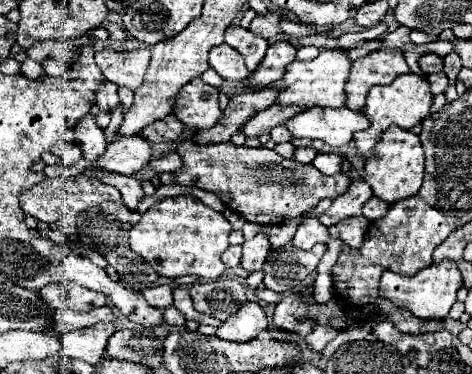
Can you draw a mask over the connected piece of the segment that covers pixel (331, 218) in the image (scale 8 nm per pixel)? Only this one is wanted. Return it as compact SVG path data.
M355 180L349 190L345 194L341 194L339 198L333 200L331 208L327 212L323 212L319 216L321 224L325 226L333 226L333 224L339 224L347 218L353 218L353 216L361 216L361 210L363 210L363 204L373 196L371 192L371 186L363 180Z

